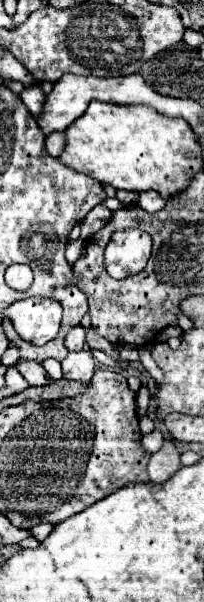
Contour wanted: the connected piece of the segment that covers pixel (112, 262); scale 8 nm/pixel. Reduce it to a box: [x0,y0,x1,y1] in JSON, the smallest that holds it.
[104,229,152,280]

